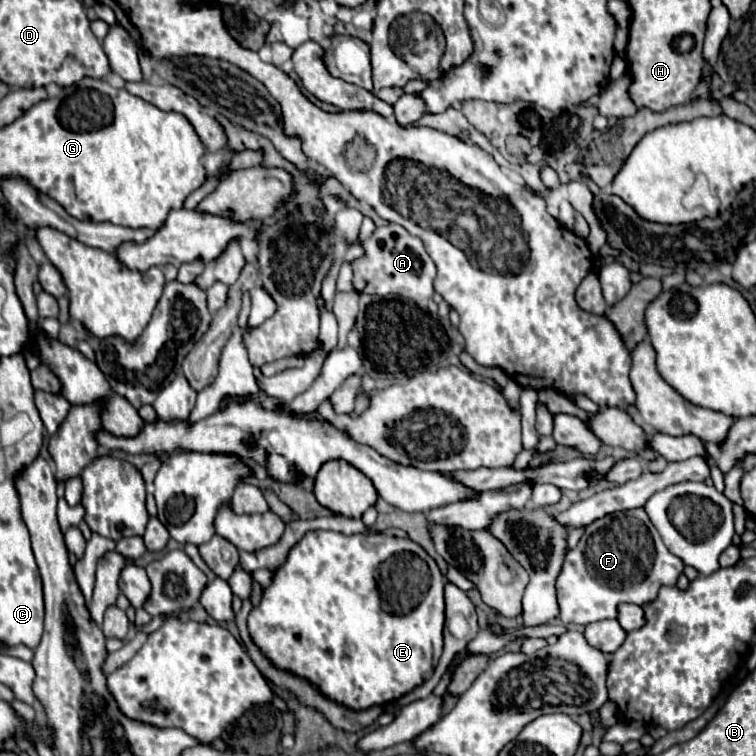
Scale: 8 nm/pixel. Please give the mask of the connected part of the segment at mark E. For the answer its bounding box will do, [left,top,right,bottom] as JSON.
[247,531,445,709]

